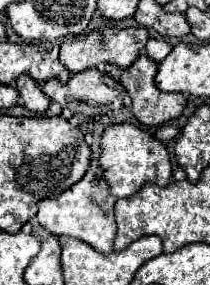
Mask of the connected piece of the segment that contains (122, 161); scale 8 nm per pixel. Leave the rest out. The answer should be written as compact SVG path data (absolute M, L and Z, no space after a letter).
M117 123L105 129L101 137L101 159L99 159L111 193L119 197L131 197L145 183L157 183L165 187L171 179L171 159L161 141L157 141L149 131L139 129L131 123Z

